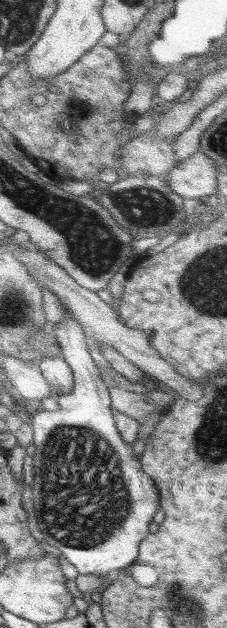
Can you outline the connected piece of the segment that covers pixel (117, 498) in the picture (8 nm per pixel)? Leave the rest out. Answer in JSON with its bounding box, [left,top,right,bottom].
[28,310,159,576]

